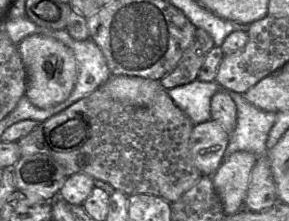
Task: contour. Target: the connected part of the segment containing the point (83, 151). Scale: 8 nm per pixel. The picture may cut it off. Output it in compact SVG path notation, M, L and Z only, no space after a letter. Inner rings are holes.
M197 28L191 46L184 52L176 68L160 80L164 90L151 106L142 107L115 100L104 91L102 85L88 96L39 123L33 131L17 141L21 157L46 154L63 167L66 177L84 173L110 184L127 196L151 194L169 203L177 201L203 174L195 166L190 154L190 136L194 123L173 102L167 90L198 79L200 68L214 46L213 38L204 29Z

